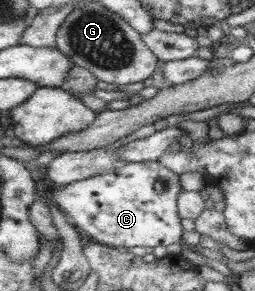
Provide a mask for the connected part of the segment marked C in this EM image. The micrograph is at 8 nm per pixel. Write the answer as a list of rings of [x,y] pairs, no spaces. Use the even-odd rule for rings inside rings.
[[[158,161],[126,162],[109,173],[98,173],[69,185],[57,186],[49,199],[66,215],[68,222],[77,228],[84,240],[96,239],[113,248],[154,248],[181,241],[184,230],[179,224],[180,217],[176,208],[176,197],[181,190],[179,175],[163,167]]]

